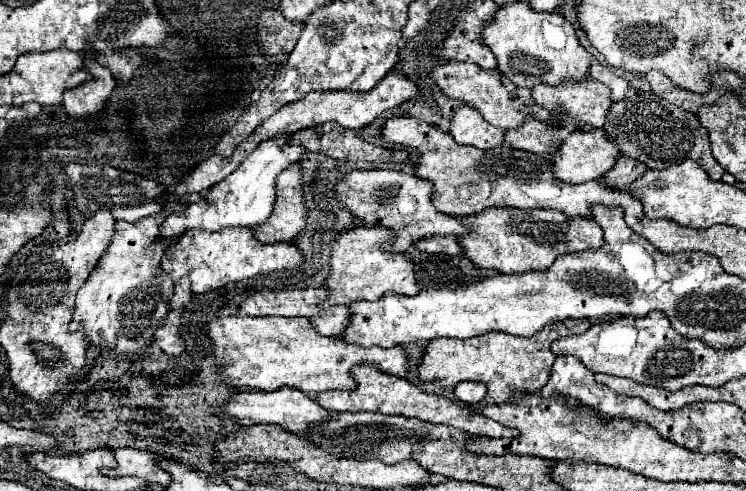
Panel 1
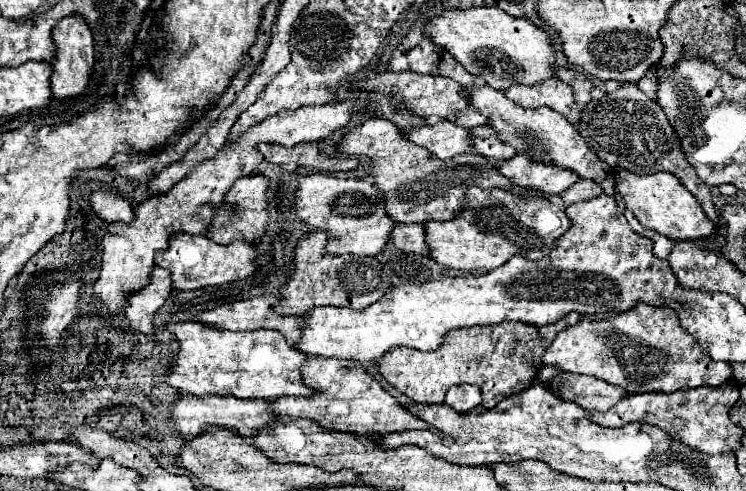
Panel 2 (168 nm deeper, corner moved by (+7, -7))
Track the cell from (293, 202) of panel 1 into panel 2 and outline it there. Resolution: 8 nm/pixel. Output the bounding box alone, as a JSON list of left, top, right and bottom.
[207,176,267,244]

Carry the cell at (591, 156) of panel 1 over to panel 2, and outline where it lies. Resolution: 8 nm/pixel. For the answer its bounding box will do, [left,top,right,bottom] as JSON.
[493,154,579,194]

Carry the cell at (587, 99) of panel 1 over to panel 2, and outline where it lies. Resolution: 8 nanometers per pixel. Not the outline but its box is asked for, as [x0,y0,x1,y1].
[505,78,581,124]

